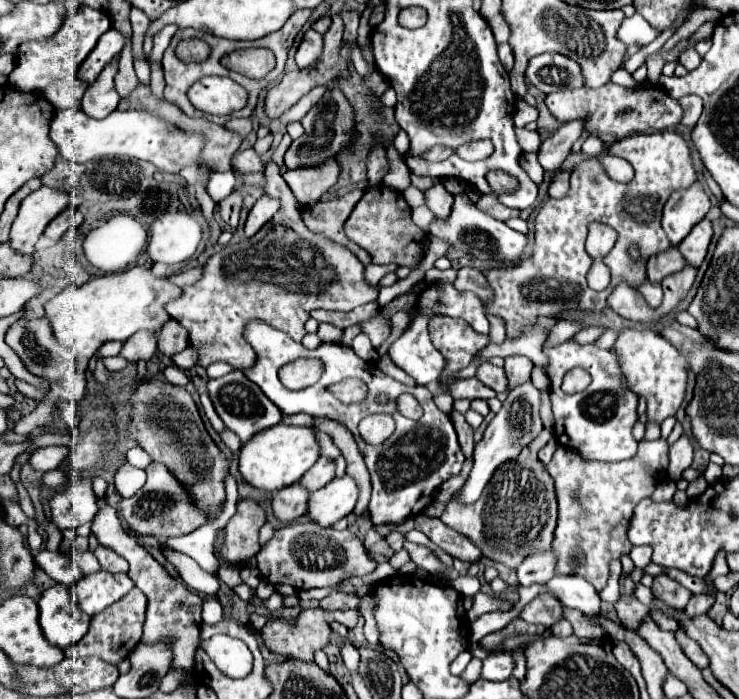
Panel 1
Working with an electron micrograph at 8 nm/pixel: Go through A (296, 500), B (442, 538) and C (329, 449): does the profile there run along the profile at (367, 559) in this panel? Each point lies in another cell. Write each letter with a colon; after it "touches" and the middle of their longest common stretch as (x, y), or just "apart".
A: touches (295, 520)
B: apart
C: apart

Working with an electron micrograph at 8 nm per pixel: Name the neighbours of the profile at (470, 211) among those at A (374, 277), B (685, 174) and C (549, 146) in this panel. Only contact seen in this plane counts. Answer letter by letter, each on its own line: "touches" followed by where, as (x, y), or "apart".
A: apart
B: touches (509, 265)
C: apart

